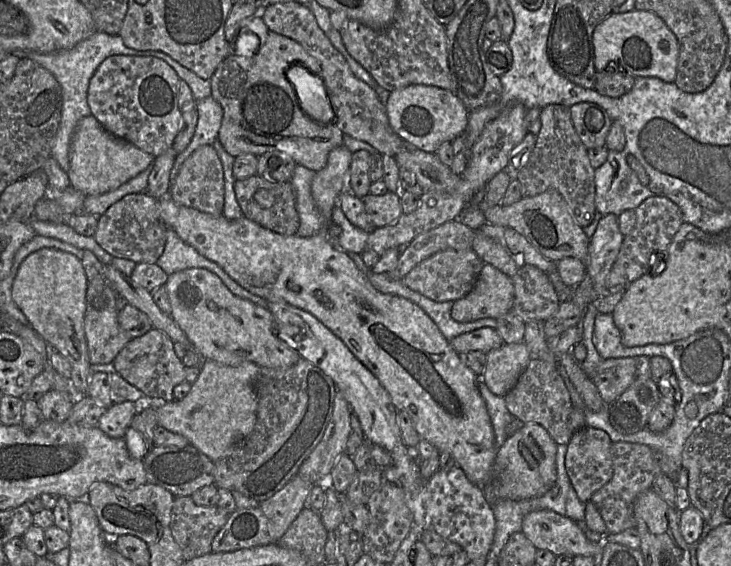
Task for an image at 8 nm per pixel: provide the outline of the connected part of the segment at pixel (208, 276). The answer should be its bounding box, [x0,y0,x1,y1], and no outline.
[165,268,301,368]

